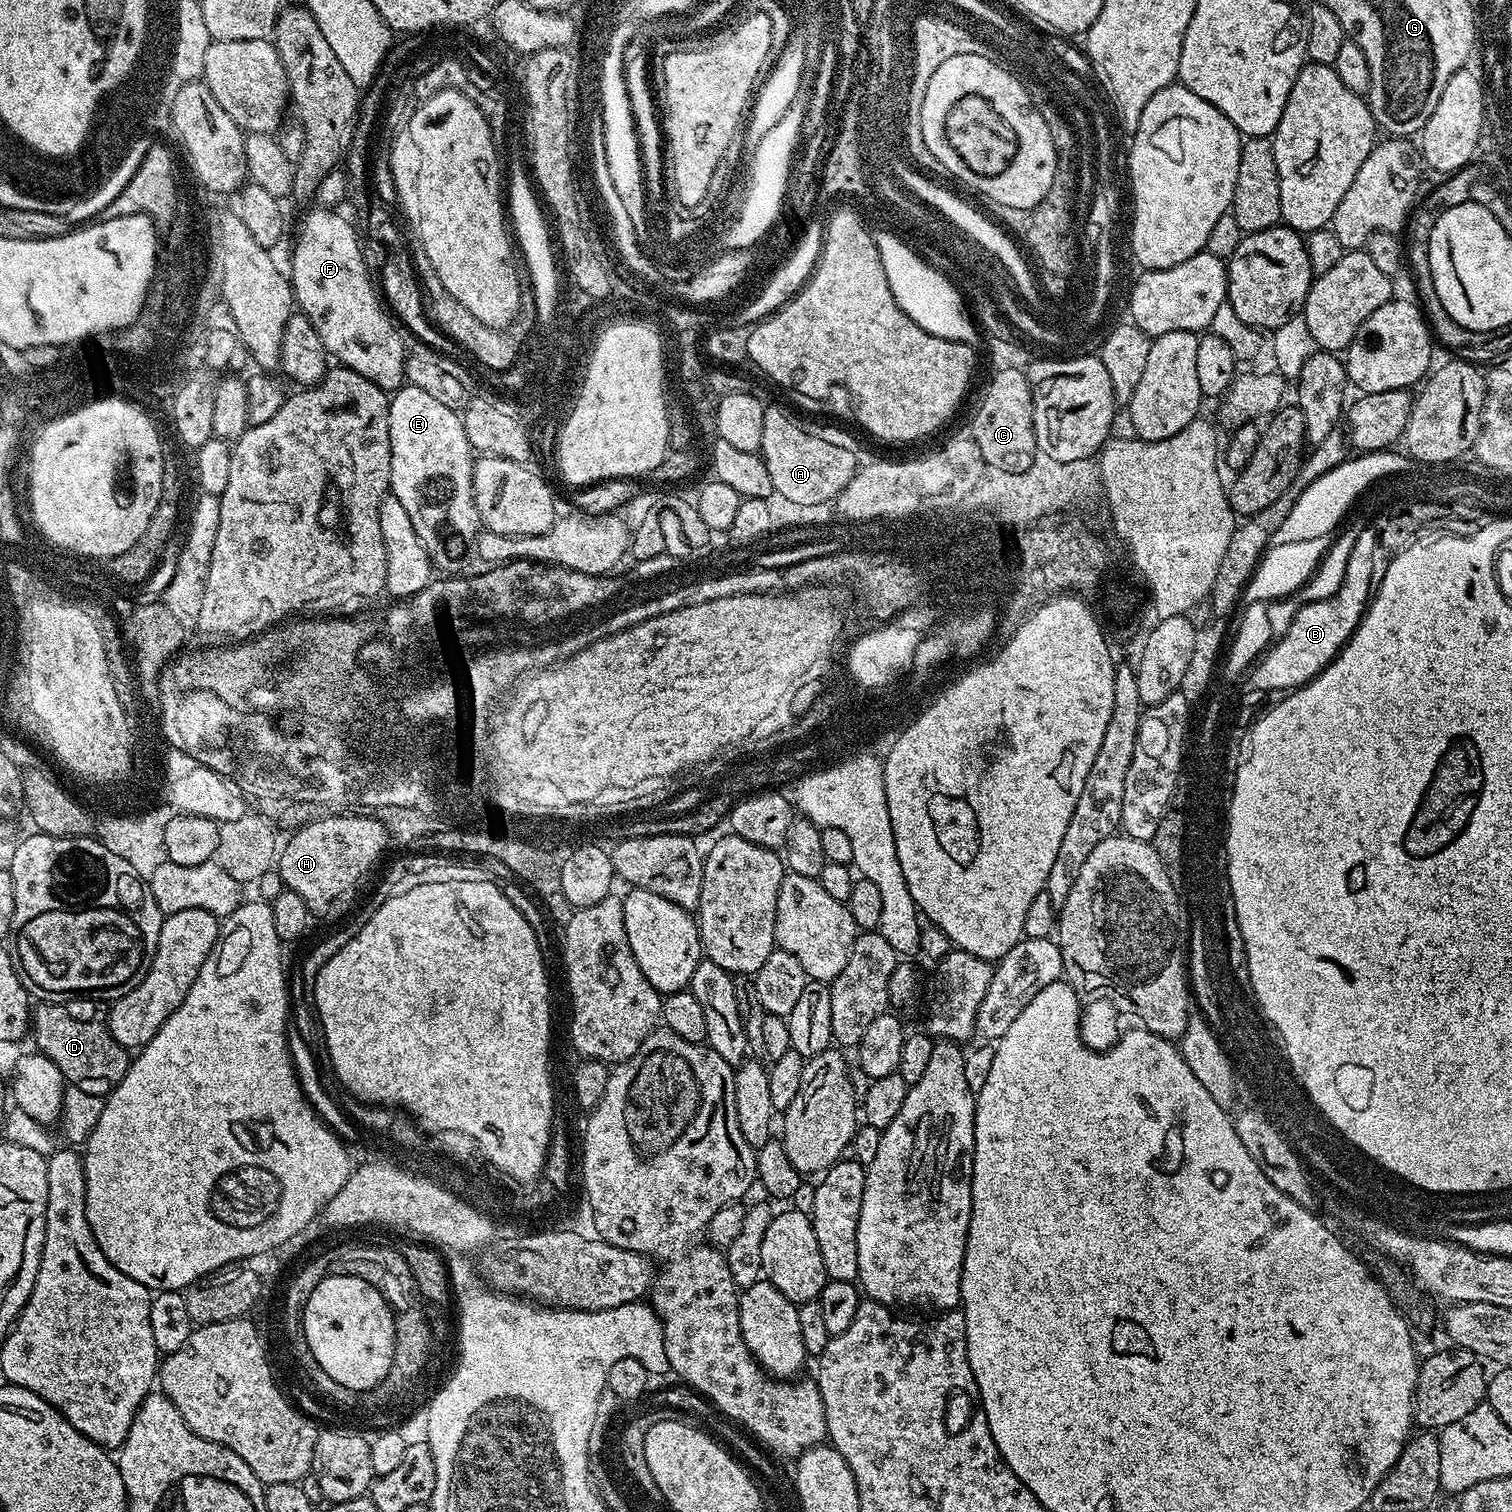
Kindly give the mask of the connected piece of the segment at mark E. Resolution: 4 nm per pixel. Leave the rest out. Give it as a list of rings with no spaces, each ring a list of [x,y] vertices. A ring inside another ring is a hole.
[[[405,383],[391,393],[389,404],[389,470],[386,481],[390,494],[402,502],[410,526],[422,542],[428,559],[437,569],[452,568],[456,564],[459,552],[469,551],[482,525],[480,515],[474,502],[474,486],[472,485],[472,466],[474,453],[466,438],[464,421],[461,413],[450,406],[442,406],[426,390],[418,390],[418,386]]]

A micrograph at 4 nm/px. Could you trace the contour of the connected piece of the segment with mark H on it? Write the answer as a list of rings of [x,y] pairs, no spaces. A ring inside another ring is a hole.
[[[329,814],[321,820],[295,829],[288,841],[283,841],[278,852],[278,868],[280,866],[281,885],[294,891],[305,902],[309,913],[316,916],[336,916],[352,900],[352,887],[375,866],[390,840],[390,833],[384,823],[375,815],[372,816],[335,816]]]

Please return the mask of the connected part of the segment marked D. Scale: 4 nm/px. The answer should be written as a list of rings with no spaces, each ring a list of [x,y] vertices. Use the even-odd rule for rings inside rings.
[[[37,1003],[32,1009],[30,1032],[36,1035],[35,1051],[48,1056],[71,1087],[86,1090],[86,1094],[107,1097],[128,1072],[129,1049],[124,1048],[108,1032],[107,1023],[79,1020],[68,1004]]]

